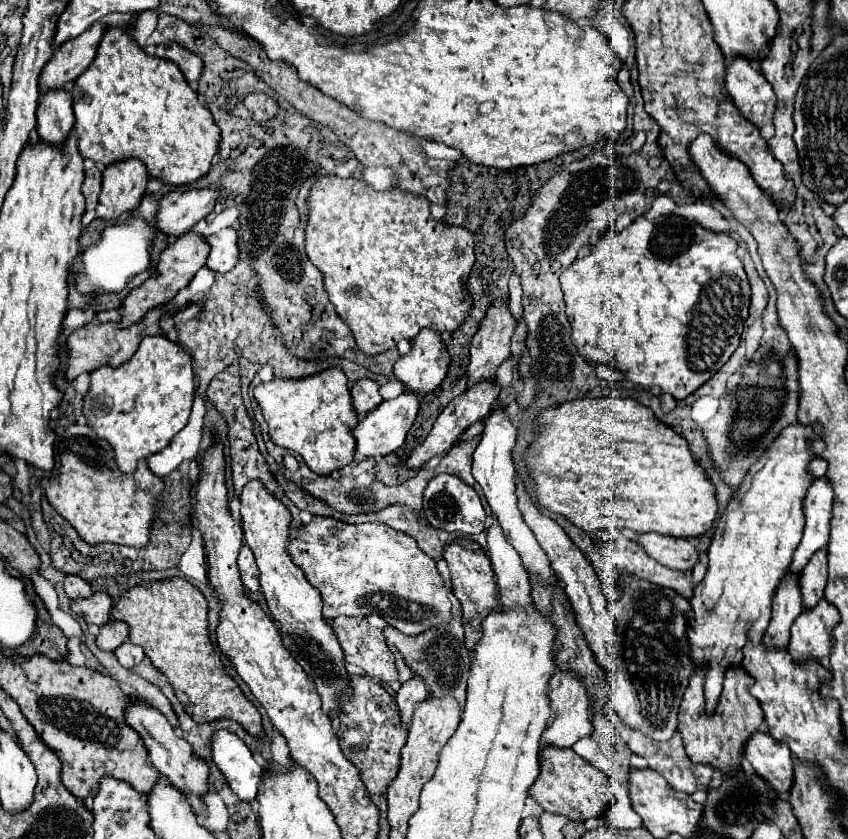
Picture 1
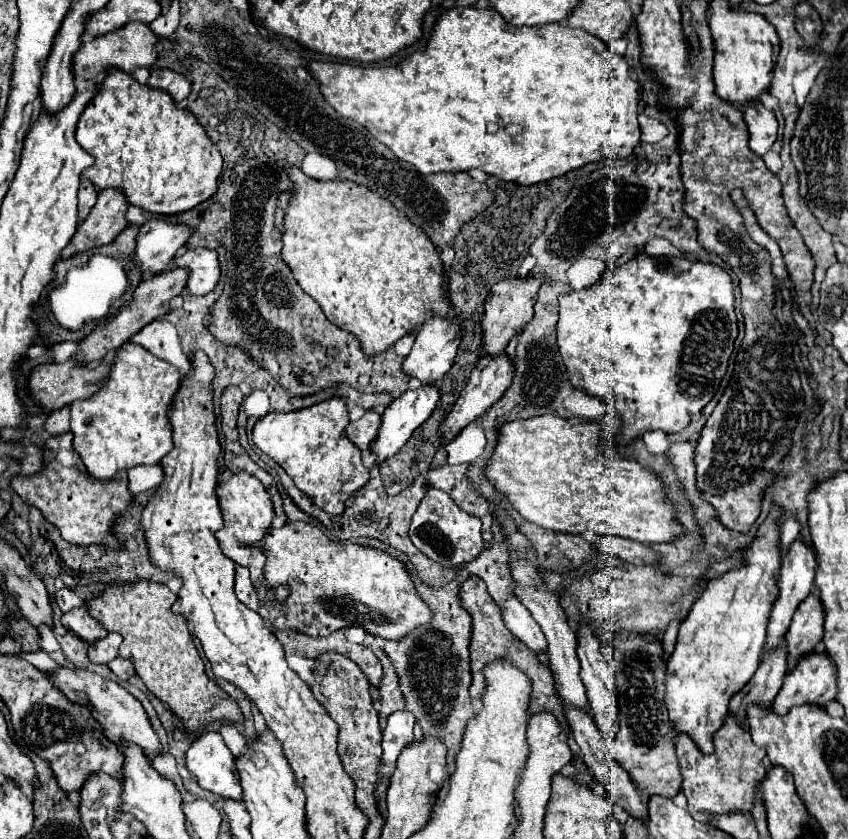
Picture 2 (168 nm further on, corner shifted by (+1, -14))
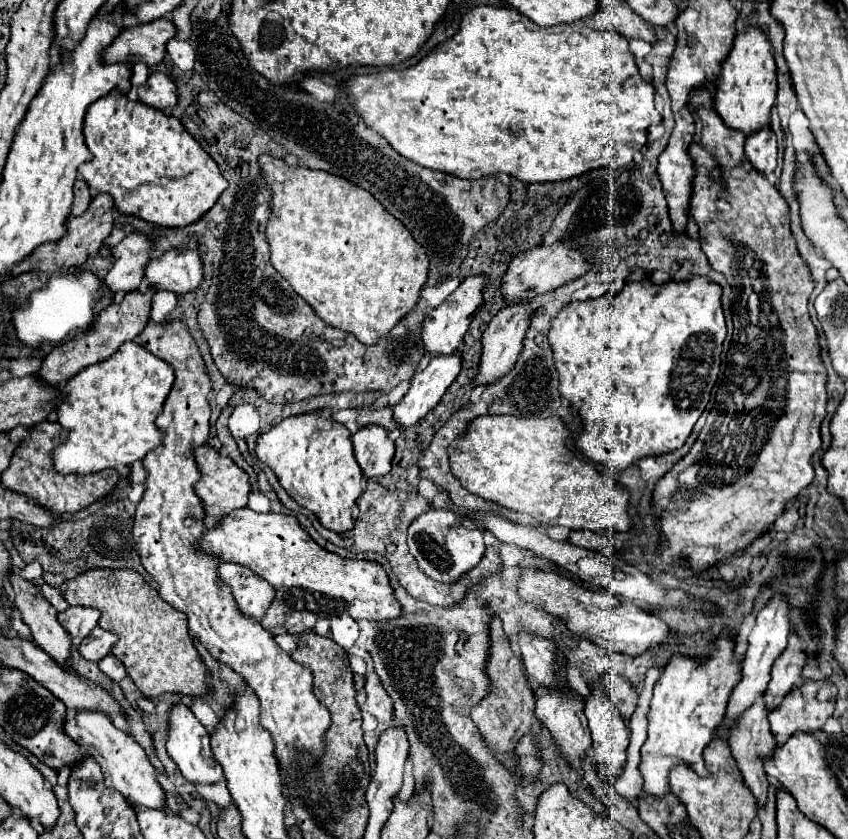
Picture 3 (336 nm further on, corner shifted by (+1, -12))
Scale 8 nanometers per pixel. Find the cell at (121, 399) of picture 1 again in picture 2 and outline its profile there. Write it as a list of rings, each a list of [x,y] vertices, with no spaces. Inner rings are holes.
[[[127,343],[113,359],[107,383],[91,399],[71,403],[73,445],[93,477],[107,481],[121,469],[155,465],[173,449],[169,409],[181,379],[177,367],[157,359],[141,345]]]

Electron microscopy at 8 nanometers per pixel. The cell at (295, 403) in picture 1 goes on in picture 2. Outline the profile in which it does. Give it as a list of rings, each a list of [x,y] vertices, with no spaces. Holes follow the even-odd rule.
[[[335,397],[303,411],[283,415],[275,415],[273,411],[267,413],[253,427],[253,443],[275,463],[279,463],[293,477],[295,485],[315,501],[315,505],[331,515],[341,515],[345,509],[343,495],[361,489],[369,481],[369,471],[361,461],[359,449],[369,449],[381,425],[381,415],[373,409],[367,409],[361,419],[351,421],[349,425],[347,423],[349,413],[345,399]],[[345,427],[347,437],[353,443],[347,441]]]

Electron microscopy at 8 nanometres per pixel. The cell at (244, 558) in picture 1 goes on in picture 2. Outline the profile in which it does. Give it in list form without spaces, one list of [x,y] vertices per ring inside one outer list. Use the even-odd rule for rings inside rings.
[[[237,565],[235,593],[237,593],[237,597],[239,597],[241,603],[245,603],[249,609],[257,611],[257,607],[259,607],[259,597],[257,597],[257,591],[255,591],[251,579],[249,579],[249,571],[247,571],[247,567]]]

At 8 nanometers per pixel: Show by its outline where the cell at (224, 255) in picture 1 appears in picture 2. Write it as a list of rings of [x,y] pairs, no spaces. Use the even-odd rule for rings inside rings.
[[[189,249],[185,255],[175,257],[175,267],[187,267],[191,271],[187,279],[191,295],[211,293],[221,277],[219,255],[213,249]]]

